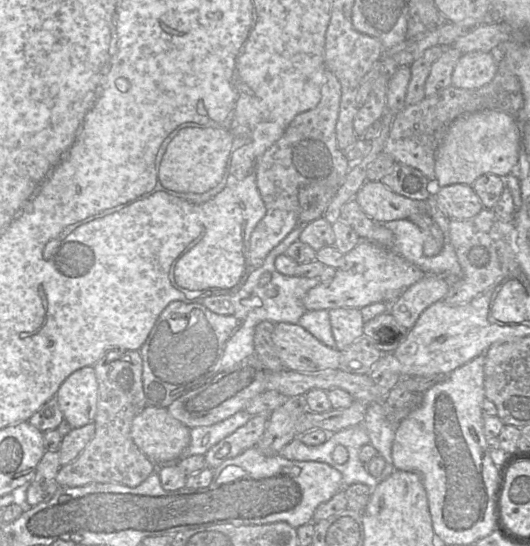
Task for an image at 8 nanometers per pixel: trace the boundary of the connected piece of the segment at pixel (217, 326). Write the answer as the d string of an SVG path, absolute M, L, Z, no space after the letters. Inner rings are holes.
M308 223L298 224L276 247L274 247L264 260L261 267L256 268L248 276L239 291L231 295L234 306L232 315L220 315L207 309L201 303L184 303L174 301L169 303L160 313L144 344L138 350L142 357L142 382L146 397L146 405L156 408L167 408L173 401L194 389L208 379L228 370L246 357L253 355L255 327L262 321L271 321L273 324L297 324L300 317L307 311L303 305L306 293L318 286L319 278L304 278L287 276L279 273L275 268L275 259L285 254L290 245L299 239L301 232ZM270 273L271 281L261 286L259 280L263 274Z

